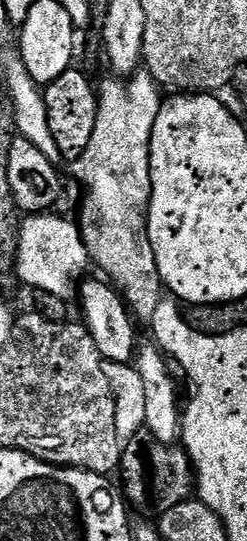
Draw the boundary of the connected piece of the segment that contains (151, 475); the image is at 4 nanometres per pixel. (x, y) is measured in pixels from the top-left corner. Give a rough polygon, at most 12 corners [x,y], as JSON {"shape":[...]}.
{"shape":[[147,428],[123,446],[127,504],[148,519],[194,493],[183,448]]}

